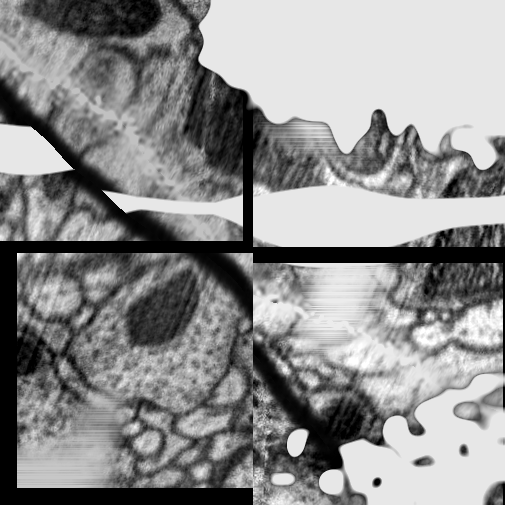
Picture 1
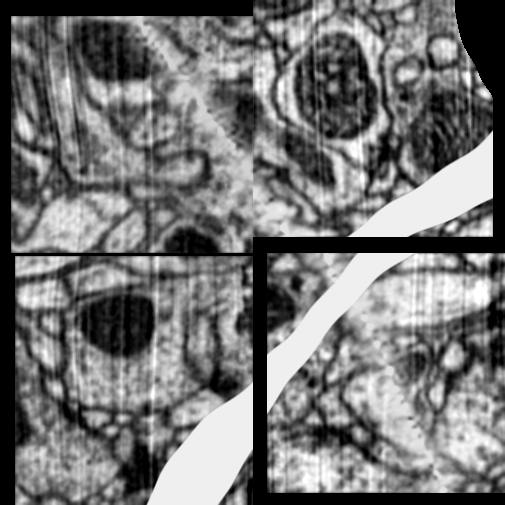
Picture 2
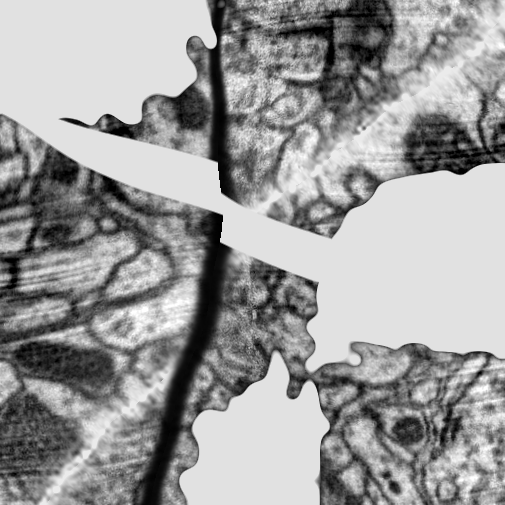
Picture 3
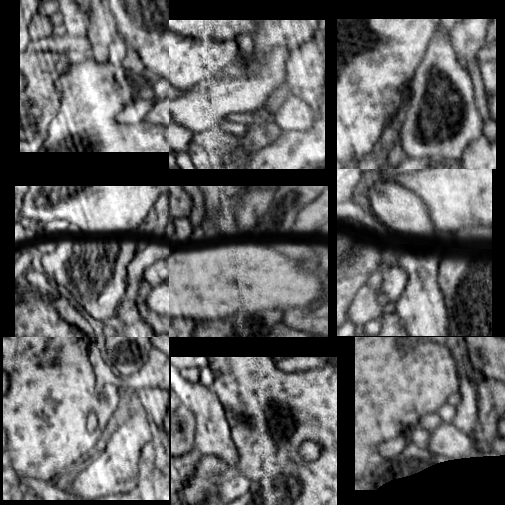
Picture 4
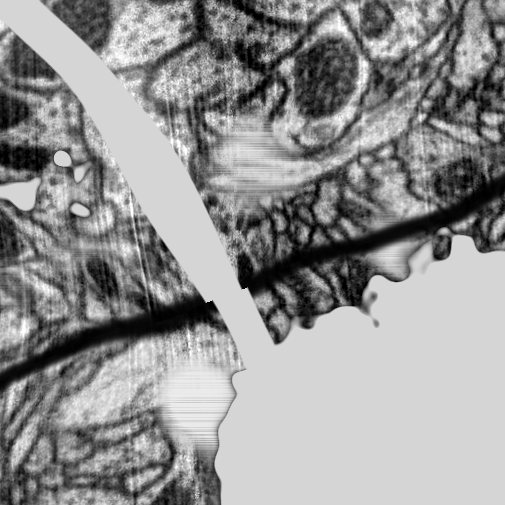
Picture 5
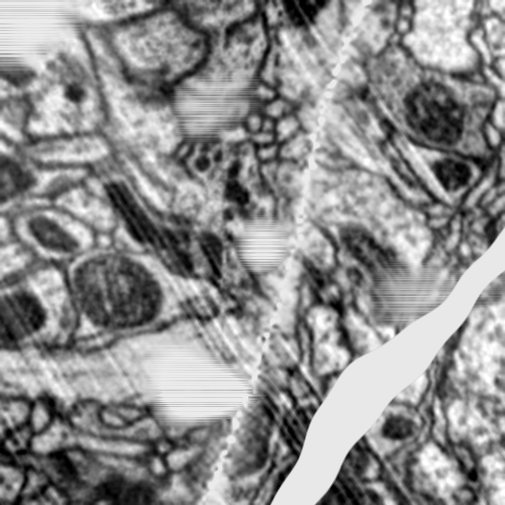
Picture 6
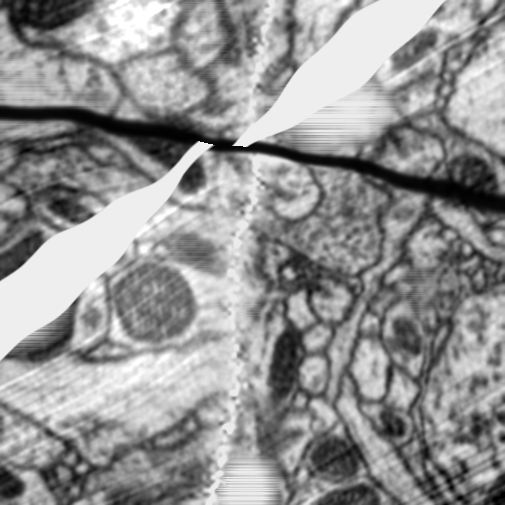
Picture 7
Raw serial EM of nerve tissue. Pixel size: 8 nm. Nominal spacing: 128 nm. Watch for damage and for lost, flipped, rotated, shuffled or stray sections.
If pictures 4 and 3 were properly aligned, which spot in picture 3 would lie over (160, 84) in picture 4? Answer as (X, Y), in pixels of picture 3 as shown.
(352, 116)

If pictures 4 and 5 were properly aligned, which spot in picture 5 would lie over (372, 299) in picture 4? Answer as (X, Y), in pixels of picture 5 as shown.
(39, 445)

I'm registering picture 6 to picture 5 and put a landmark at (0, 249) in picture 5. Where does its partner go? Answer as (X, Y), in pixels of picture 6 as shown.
(14, 180)

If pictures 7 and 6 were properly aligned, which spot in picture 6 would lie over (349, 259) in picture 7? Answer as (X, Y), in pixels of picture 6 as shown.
(313, 242)

